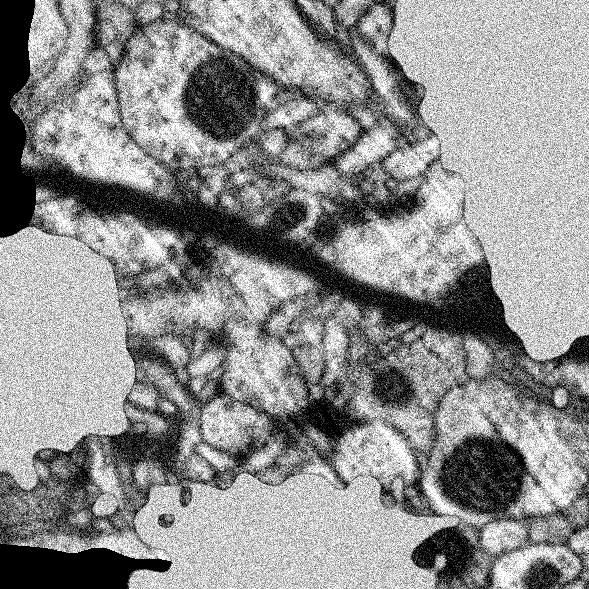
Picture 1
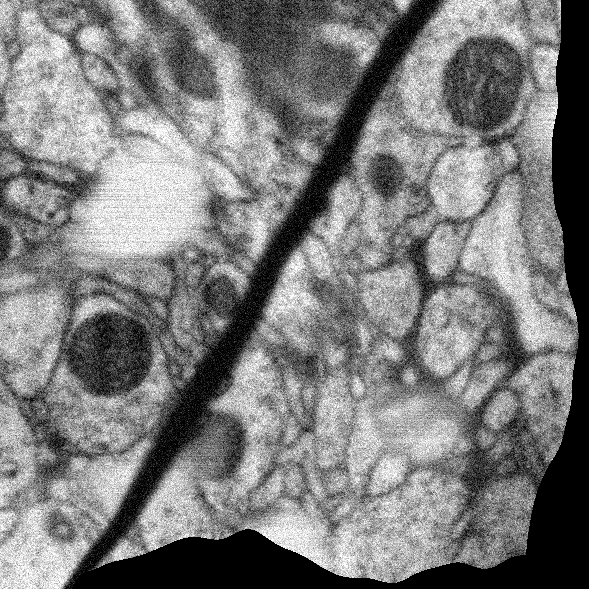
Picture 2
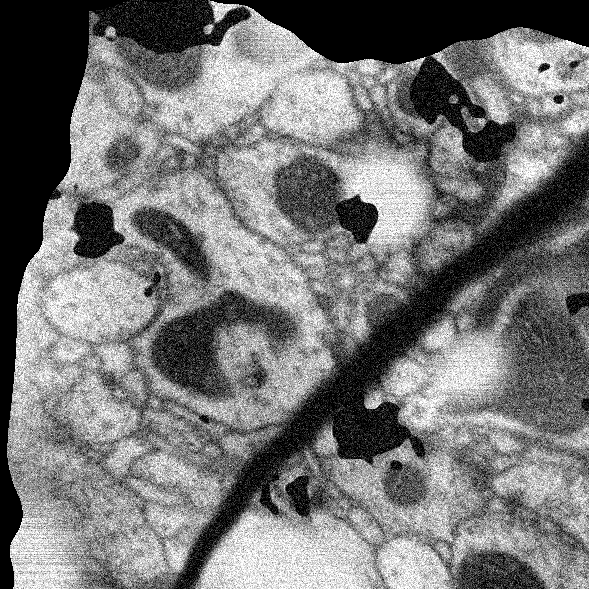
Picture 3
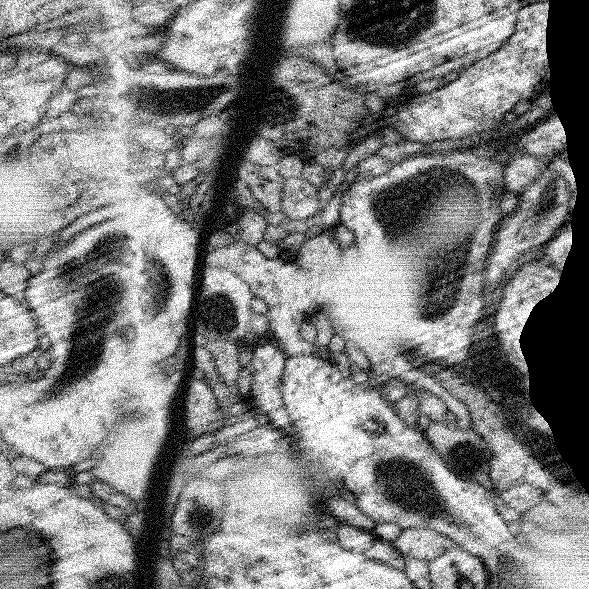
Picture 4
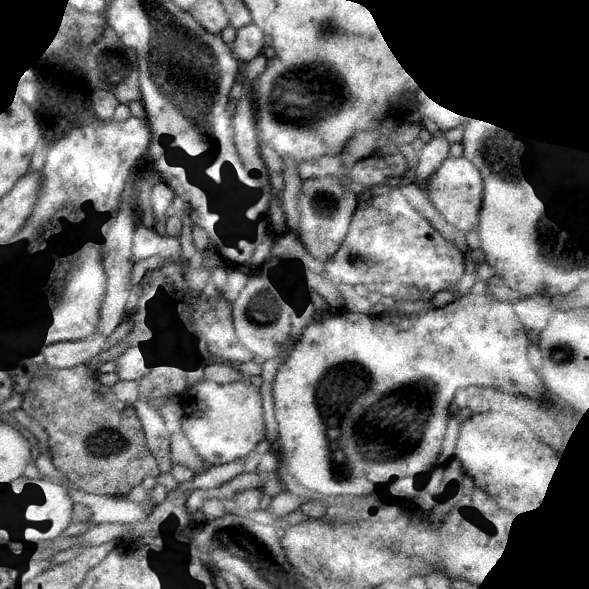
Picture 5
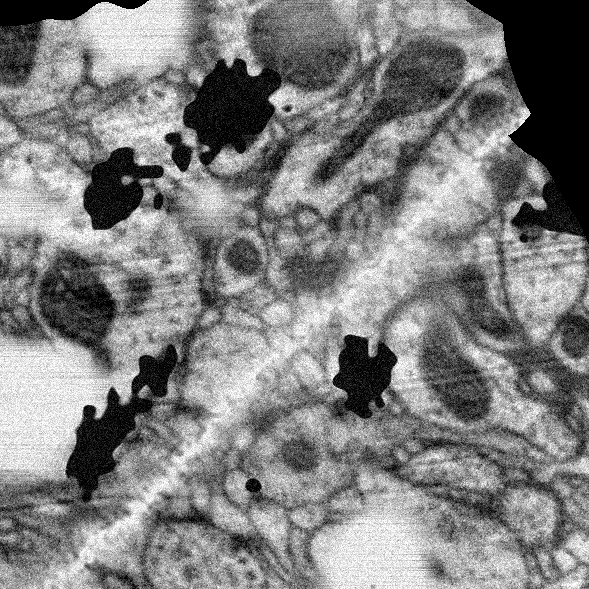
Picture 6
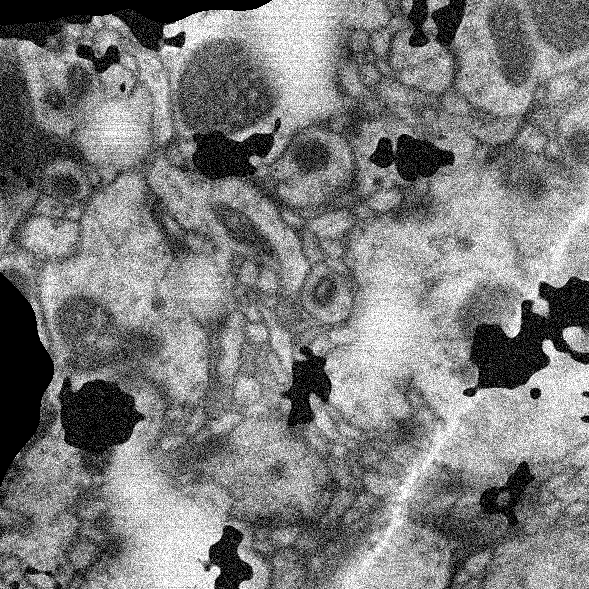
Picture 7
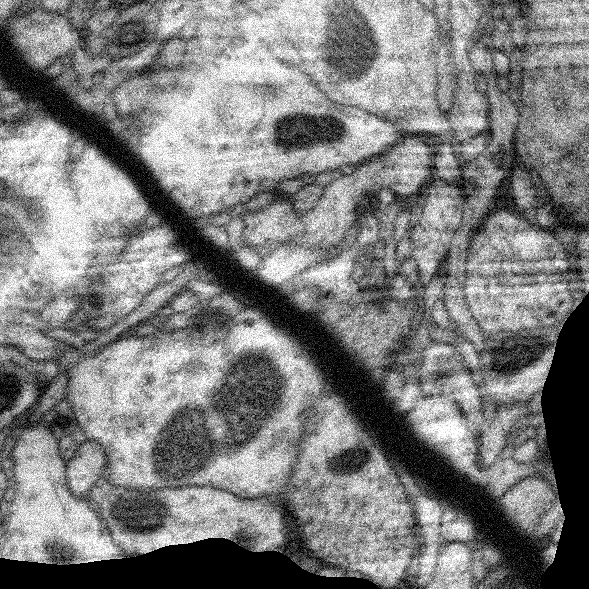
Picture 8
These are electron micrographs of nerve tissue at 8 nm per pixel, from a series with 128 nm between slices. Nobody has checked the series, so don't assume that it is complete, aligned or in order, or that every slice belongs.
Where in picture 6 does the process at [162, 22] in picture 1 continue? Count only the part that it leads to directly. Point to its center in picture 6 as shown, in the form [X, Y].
[156, 131]

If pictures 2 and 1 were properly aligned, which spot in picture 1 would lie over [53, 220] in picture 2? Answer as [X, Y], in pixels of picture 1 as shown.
[354, 41]

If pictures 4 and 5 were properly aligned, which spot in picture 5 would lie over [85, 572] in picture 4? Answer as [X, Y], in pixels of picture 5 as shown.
[527, 196]

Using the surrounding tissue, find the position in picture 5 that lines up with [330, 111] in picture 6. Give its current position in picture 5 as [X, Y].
[247, 145]

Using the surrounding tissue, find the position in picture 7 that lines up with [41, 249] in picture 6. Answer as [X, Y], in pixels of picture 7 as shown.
[522, 246]

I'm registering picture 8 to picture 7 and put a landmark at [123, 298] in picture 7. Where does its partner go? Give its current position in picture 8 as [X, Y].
[187, 396]

